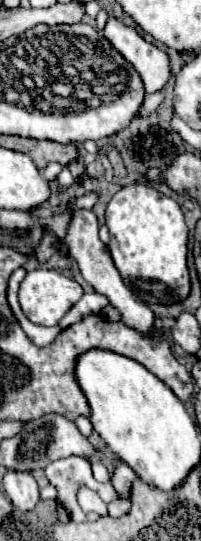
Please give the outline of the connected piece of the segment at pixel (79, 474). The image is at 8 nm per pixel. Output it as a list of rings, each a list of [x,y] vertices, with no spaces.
[[[67,457],[47,465],[45,475],[49,483],[57,489],[57,501],[65,507],[73,521],[83,521],[85,513],[77,503],[77,491],[81,485],[89,489],[99,489],[99,483],[91,475],[91,463],[81,457]]]

